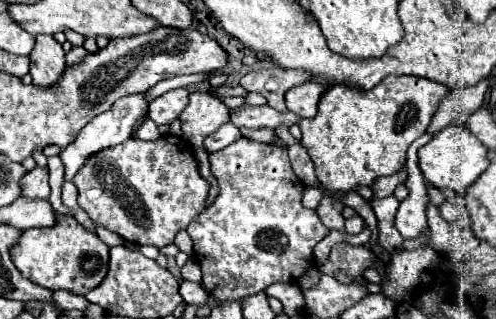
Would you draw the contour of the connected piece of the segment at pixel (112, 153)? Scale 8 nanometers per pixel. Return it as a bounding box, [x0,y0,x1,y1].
[73,135,211,249]

